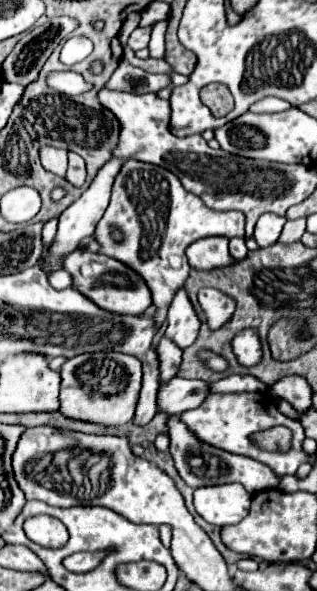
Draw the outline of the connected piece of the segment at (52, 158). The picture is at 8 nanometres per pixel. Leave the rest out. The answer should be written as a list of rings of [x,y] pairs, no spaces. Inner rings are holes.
[[[42,147],[40,149],[40,161],[44,169],[48,169],[54,175],[66,175],[68,167],[68,157],[66,149],[56,149],[56,147]]]

